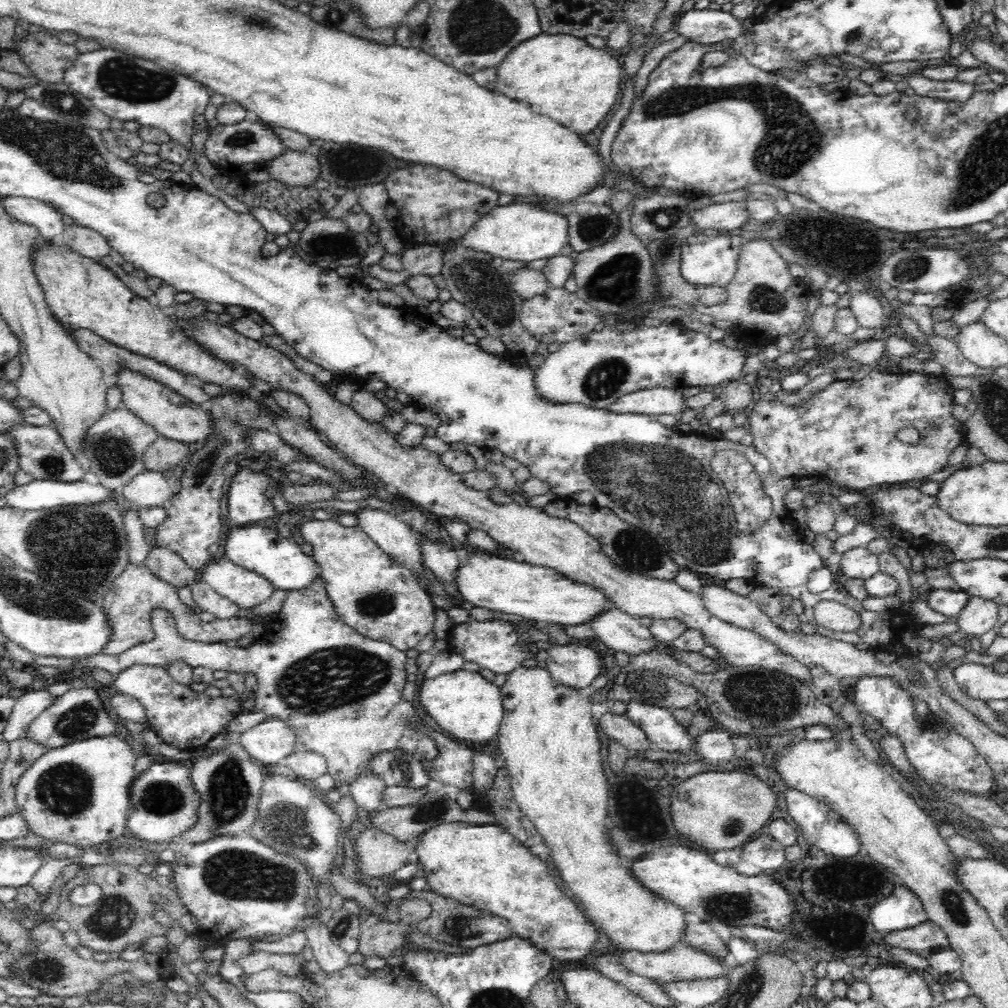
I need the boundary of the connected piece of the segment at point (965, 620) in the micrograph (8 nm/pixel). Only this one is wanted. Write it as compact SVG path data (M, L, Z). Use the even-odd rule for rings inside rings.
M971 596L956 620L957 630L968 636L982 636L985 632L999 626L998 609L993 601Z

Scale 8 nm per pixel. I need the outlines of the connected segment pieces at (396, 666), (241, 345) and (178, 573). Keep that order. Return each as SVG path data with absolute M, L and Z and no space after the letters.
M322 579L304 590L288 591L276 619L266 626L268 638L258 638L248 647L188 640L180 636L174 617L166 610L152 610L151 623L154 638L131 646L122 654L100 653L80 659L35 655L33 664L59 667L67 674L82 668L100 668L113 676L132 665L166 668L170 662L185 662L192 668L208 667L213 671L252 672L258 682L253 712L264 712L270 718L288 721L295 732L294 748L321 754L327 762L327 773L337 785L352 784L382 751L402 749L424 762L437 757L437 744L430 739L428 730L427 734L422 734L404 726L409 720L420 722L414 704L402 700L400 694L407 682L405 667L409 653L396 650L388 642L366 638L342 622L326 595Z
M192 320L190 326L194 328L192 330L194 341L206 346L214 357L222 359L232 366L244 366L250 372L250 375L254 375L254 377L268 383L270 388L284 389L288 393L294 393L302 397L302 400L306 401L306 404L310 407L310 412L312 412L310 426L316 426L322 434L326 434L326 438L330 438L332 444L336 444L336 450L344 456L350 456L352 462L358 468L362 466L368 468L368 472L374 472L374 477L380 478L383 485L388 484L388 488L394 486L400 492L400 497L406 496L406 498L410 498L412 504L416 502L416 504L420 504L420 508L424 506L427 512L434 512L439 517L448 516L448 519L458 519L468 524L471 530L477 529L488 532L488 536L492 536L492 540L496 541L496 543L503 544L514 550L514 552L522 552L525 556L525 562L534 566L545 566L546 568L557 570L560 574L565 575L566 578L573 579L574 582L589 583L590 586L602 591L606 595L606 599L610 599L610 603L614 603L616 609L624 611L630 616L652 618L652 620L675 618L683 622L688 630L694 629L702 633L702 636L705 638L705 644L714 646L718 650L718 654L720 654L718 661L723 661L726 666L758 665L768 670L777 670L782 674L787 674L800 682L808 682L810 678L813 678L810 667L798 662L794 656L780 650L778 646L762 637L762 635L755 633L753 630L738 628L738 626L716 618L709 610L706 610L700 593L686 591L674 580L662 580L659 577L652 578L624 570L609 556L606 556L602 552L601 544L598 543L598 540L594 539L594 536L588 535L578 524L566 519L549 516L541 508L520 506L516 502L512 502L512 506L510 504L494 504L490 500L490 492L482 494L480 490L474 490L474 488L466 486L466 484L462 483L462 475L456 474L450 468L442 466L442 455L430 452L422 445L402 446L400 442L397 442L397 434L394 434L393 431L385 430L382 422L366 422L364 418L360 418L360 415L350 404L346 406L344 402L339 402L324 386L320 386L320 382L317 382L316 378L312 378L305 371L298 370L293 359L288 358L279 350L266 346L261 341L248 338L233 328L228 328L226 324L218 326L218 324L214 324L214 321L198 322L198 320Z
M154 546L143 562L160 580L175 586L178 590L190 586L200 578L200 572L190 568L175 552Z

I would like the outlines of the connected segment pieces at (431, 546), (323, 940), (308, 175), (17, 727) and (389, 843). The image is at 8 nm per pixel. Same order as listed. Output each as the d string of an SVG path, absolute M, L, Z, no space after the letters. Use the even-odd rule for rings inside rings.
M420 538L420 548L423 556L423 564L442 582L455 579L459 565L458 555L448 545L438 545L438 542L427 542L426 538Z
M312 916L303 932L306 934L307 944L312 949L313 958L316 959L320 970L330 975L347 968L350 955L333 945L328 930L325 922Z
M287 149L280 157L272 160L272 164L268 164L265 169L272 178L290 186L314 186L315 180L321 178L320 164L312 154L308 154L308 151Z
M28 690L15 699L15 703L6 726L4 727L4 740L10 743L23 736L30 726L30 722L42 711L46 710L55 698L47 690Z
M367 824L367 828L356 838L354 850L356 850L356 856L358 857L358 872L363 877L382 878L391 876L396 870L402 868L408 862L415 847L408 841L396 840L391 834L386 834Z

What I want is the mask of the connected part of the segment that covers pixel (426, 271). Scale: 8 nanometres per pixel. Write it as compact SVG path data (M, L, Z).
M406 245L401 255L403 272L429 277L441 274L444 253L444 248L436 245Z

